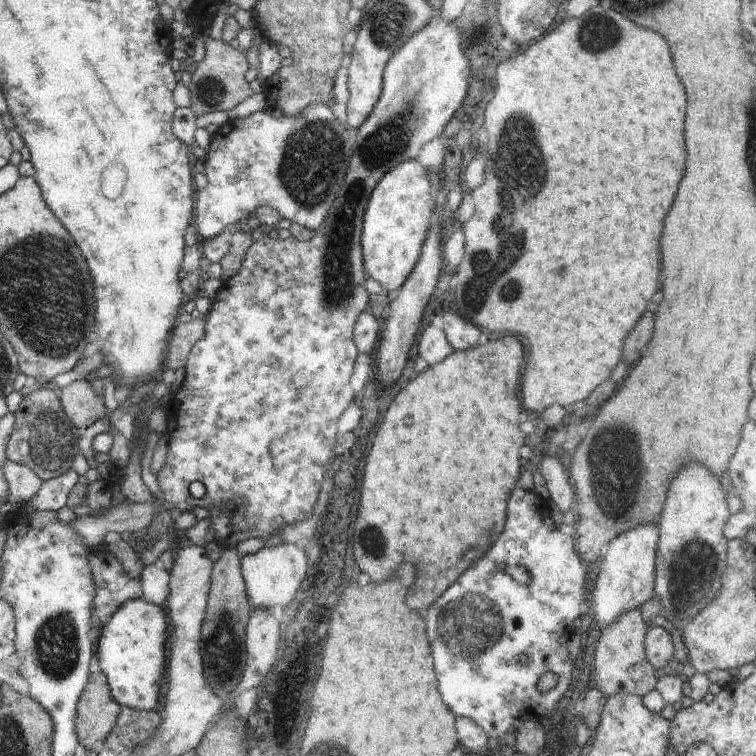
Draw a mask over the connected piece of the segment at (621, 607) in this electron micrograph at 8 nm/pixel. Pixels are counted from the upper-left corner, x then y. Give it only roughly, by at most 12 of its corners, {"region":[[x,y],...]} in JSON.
{"region":[[656,523],[603,549],[587,605],[599,632],[655,596]]}

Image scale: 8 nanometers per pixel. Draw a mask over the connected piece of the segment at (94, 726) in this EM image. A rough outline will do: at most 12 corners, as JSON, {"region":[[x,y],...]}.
{"region":[[97,655],[77,702],[79,744],[92,750],[122,707],[113,699]]}

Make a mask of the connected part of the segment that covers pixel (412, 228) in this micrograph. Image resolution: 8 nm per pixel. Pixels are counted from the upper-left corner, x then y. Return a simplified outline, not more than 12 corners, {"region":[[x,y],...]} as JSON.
{"region":[[417,159],[373,188],[361,249],[387,291],[420,258],[439,199]]}

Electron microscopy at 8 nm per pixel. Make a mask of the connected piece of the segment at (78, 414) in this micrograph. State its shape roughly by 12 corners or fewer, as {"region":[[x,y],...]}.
{"region":[[85,378],[58,394],[78,429],[108,414],[104,396]]}

